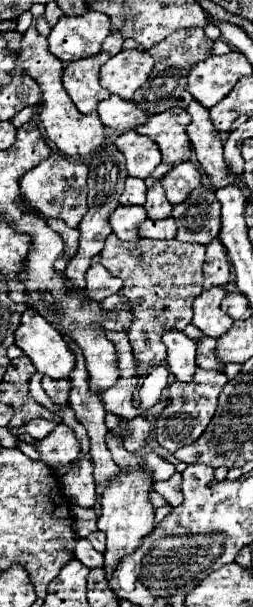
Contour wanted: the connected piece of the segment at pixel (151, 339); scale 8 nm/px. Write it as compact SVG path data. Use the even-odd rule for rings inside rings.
M116 235L106 239L100 253L100 263L116 277L124 281L120 293L128 297L130 309L134 311L134 323L128 331L132 353L140 367L140 377L148 375L150 369L166 357L162 333L168 329L184 329L192 321L192 301L202 293L202 265L204 245L182 243L182 241L142 238L136 245L120 241Z

